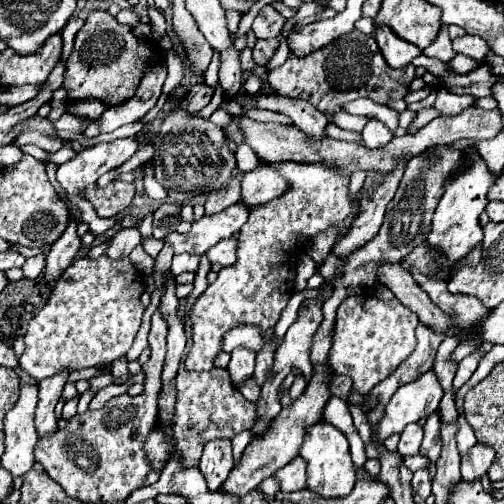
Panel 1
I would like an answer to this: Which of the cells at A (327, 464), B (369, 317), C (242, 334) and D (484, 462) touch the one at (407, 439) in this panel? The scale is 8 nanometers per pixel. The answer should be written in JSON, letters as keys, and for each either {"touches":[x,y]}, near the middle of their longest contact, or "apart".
{"A":"apart","B":"apart","C":"apart","D":"apart"}

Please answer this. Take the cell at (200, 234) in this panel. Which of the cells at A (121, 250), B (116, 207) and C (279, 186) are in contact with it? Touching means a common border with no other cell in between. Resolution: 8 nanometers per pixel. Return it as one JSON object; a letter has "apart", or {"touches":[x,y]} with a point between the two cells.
{"A":"apart","B":"apart","C":{"touches":[244,204]}}

